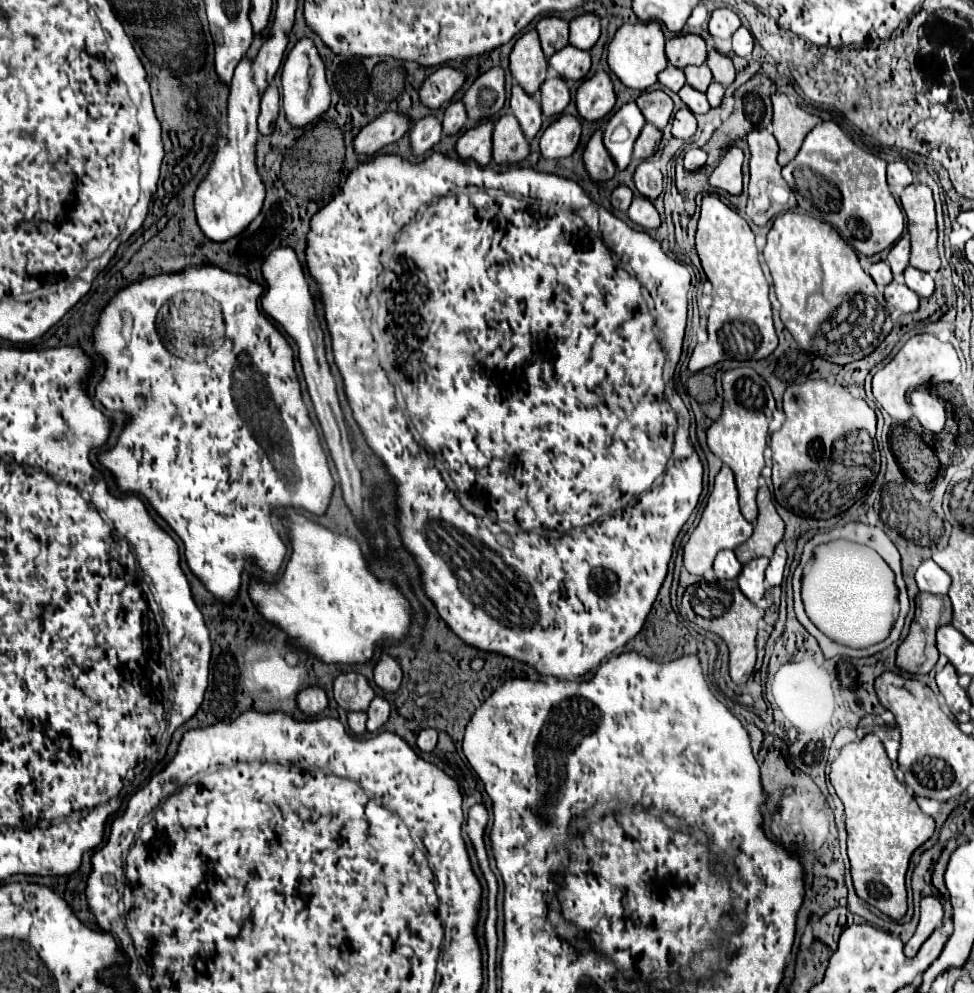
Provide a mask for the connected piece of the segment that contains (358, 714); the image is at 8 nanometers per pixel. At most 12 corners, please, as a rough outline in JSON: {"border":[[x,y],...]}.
{"border":[[348,711],[348,725],[356,735],[366,733],[368,715]]}

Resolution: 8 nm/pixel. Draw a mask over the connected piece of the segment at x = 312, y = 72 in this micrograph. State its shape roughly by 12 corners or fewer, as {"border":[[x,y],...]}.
{"border":[[310,37],[282,67],[282,107],[304,127],[330,105],[324,63]]}

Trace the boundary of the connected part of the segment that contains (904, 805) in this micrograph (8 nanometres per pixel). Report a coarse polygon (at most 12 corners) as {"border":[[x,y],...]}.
{"border":[[874,733],[842,747],[830,783],[846,811],[856,895],[908,909],[912,853],[934,819]]}

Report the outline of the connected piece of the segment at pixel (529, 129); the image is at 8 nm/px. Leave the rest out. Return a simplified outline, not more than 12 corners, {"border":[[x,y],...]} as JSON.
{"border":[[520,85],[512,87],[510,107],[524,135],[542,127],[542,107]]}

